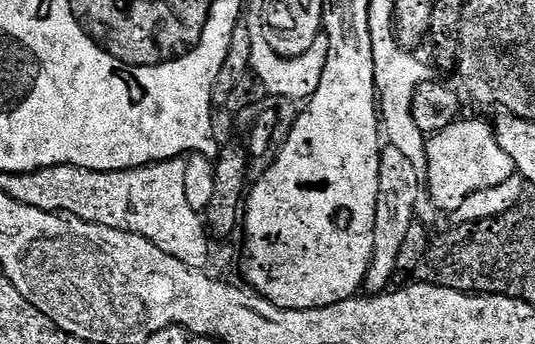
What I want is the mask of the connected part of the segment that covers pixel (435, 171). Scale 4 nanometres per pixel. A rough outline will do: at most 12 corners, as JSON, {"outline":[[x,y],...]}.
{"outline":[[485,122],[426,141],[427,198],[441,210],[514,177]]}

